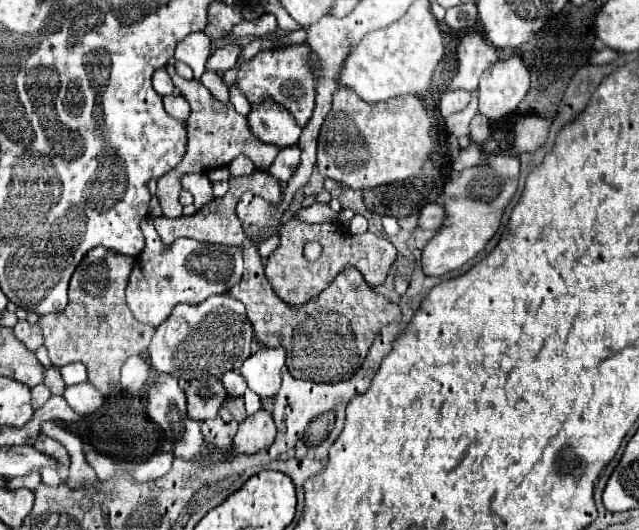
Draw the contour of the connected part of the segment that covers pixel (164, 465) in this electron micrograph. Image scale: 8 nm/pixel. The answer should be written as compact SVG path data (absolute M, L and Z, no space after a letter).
M159 452L155 456L151 456L149 460L145 460L143 464L137 466L137 470L131 472L133 482L149 482L149 480L157 480L159 476L167 474L173 462L173 452Z

